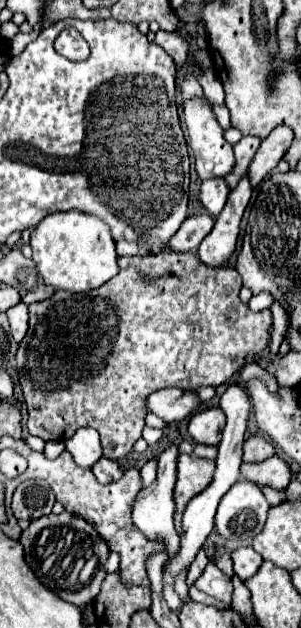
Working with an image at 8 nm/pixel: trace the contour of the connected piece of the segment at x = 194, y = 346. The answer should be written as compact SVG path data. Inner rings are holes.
M172 250L160 252L156 256L148 254L148 256L118 258L118 266L120 266L120 272L114 278L110 278L110 282L100 286L98 290L90 290L90 292L82 292L82 294L56 290L52 298L30 304L30 328L28 328L26 338L20 342L20 348L18 348L18 378L20 378L22 392L24 392L24 402L26 402L26 408L28 408L28 422L26 422L28 432L32 436L40 436L42 440L62 440L64 442L64 440L72 438L78 428L90 426L90 428L96 428L100 432L104 456L112 458L112 460L126 456L132 450L134 442L142 436L144 416L146 416L146 396L148 394L152 394L160 388L166 388L166 386L180 386L182 390L186 390L186 388L194 390L194 388L200 388L200 386L214 386L216 388L216 386L228 382L230 376L244 366L246 356L260 354L268 348L270 328L272 328L270 310L252 312L238 298L242 282L240 282L240 276L236 274L234 268L210 268L210 266L202 264L200 258L194 252L172 252ZM114 304L118 308L116 340L114 340Z

